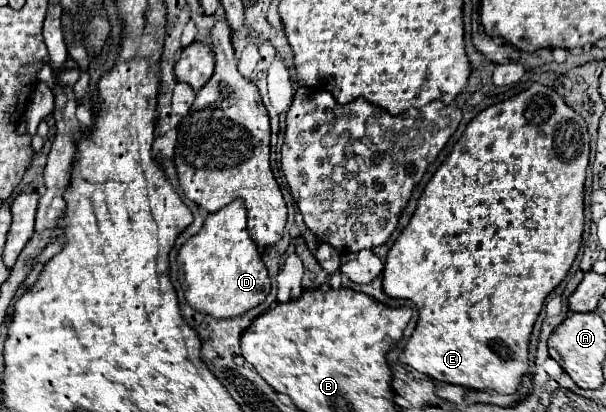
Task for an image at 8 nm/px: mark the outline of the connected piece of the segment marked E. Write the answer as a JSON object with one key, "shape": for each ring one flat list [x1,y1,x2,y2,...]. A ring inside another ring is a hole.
{"shape":[[532,84,528,90,508,100,488,106,466,126,464,134,454,144,452,152,446,156,446,160,440,164,440,168,426,184,418,200,416,212,412,214,408,226,400,232,398,240,390,248,382,270,384,294,390,298,412,300,418,308,418,324,404,346,404,352,400,356,402,364,414,368,420,374,426,374,436,382,448,382,474,390,496,390,500,394,514,394,518,390,522,376,528,372,528,340,532,326,544,306,546,296,566,278,580,250,582,230,584,230,584,178,586,178,588,152,590,152,588,144,590,136,584,118,576,114,570,106,566,106,566,102,560,98,556,90,542,84]]}

